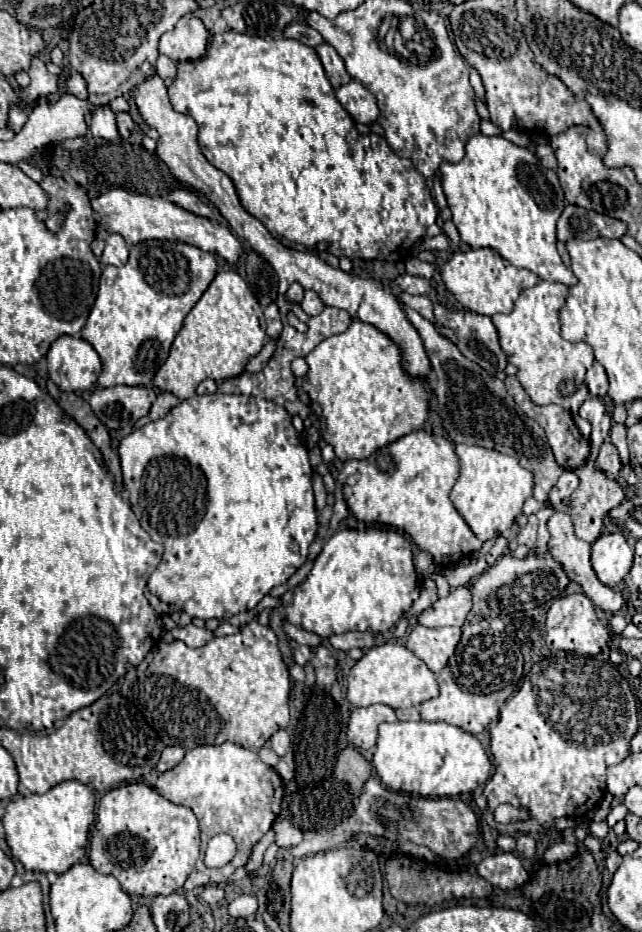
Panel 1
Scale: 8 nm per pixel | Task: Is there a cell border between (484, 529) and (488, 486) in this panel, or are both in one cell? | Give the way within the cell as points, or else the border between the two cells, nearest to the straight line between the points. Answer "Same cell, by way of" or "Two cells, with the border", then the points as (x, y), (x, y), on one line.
Same cell, by way of (480, 508)

